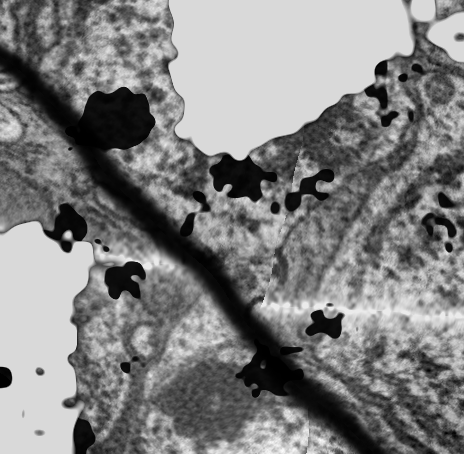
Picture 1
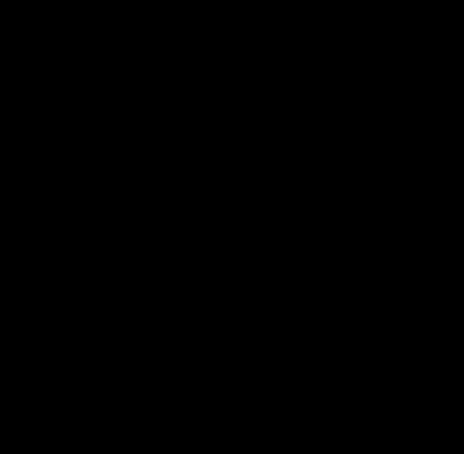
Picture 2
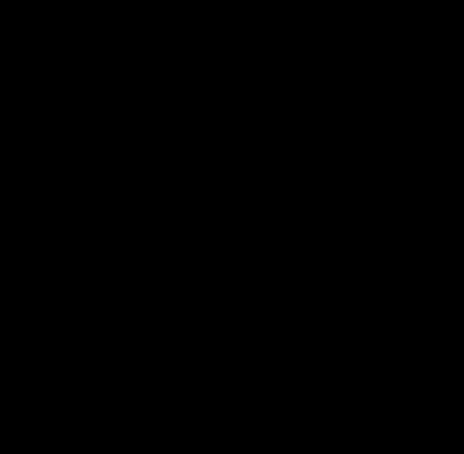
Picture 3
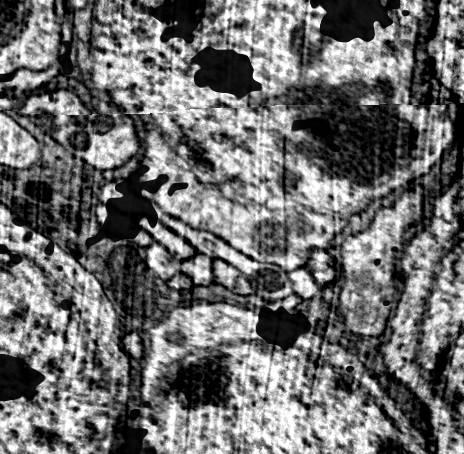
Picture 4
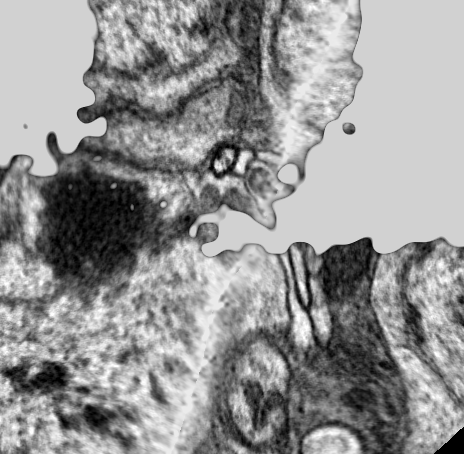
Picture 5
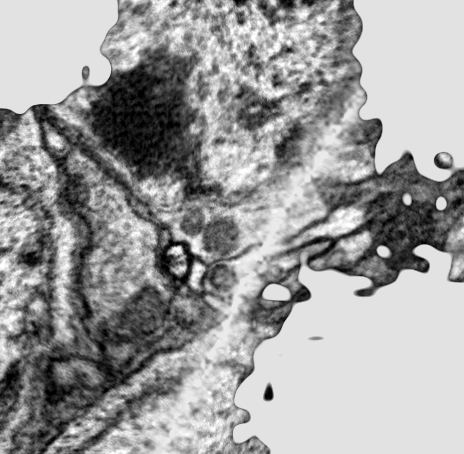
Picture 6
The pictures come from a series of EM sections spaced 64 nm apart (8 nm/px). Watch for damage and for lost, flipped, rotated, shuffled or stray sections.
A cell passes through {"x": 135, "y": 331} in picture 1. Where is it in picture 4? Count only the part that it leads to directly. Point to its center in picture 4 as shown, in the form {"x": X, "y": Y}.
{"x": 133, "y": 344}

